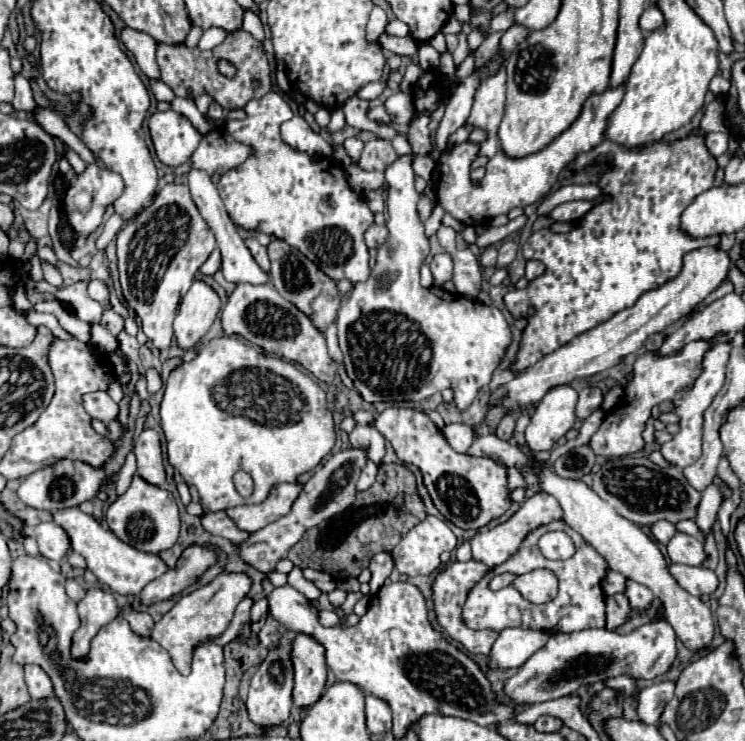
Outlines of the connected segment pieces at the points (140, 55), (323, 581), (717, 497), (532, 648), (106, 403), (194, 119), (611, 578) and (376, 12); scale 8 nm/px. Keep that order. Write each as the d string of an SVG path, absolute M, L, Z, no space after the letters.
M124 28L120 34L120 40L124 42L124 46L134 54L140 70L152 78L152 80L160 80L160 68L156 64L156 42L146 36L144 32L132 30L132 28Z
M306 568L306 570L302 570L304 572L304 578L306 580L310 580L312 584L316 584L322 592L332 592L334 588L336 588L336 582L332 580L332 576L330 574L326 574L326 572L318 572L318 570L310 570L310 568Z
M710 484L710 488L706 488L706 492L702 492L702 500L698 506L698 516L696 516L696 526L708 534L716 522L716 512L722 504L722 494L720 488Z
M506 628L500 632L490 652L490 668L520 668L538 648L546 644L550 632Z
M90 392L82 396L84 410L92 416L106 422L112 422L118 416L118 406L116 402L106 394L106 392Z
M174 100L172 102L172 108L176 110L176 112L180 112L182 116L186 116L202 134L206 134L210 128L214 128L212 124L208 124L206 120L204 120L204 116L198 112L198 108L196 108L196 104L192 102L192 100Z
M612 568L606 570L606 576L602 578L602 590L604 594L614 594L614 592L624 592L626 578L620 572L614 572Z
M376 6L370 14L368 24L366 24L366 42L376 44L378 38L382 36L382 32L384 32L384 26L386 26L386 12Z

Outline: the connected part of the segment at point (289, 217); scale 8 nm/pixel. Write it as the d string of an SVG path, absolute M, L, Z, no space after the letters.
M272 90L260 98L260 100L250 100L246 104L246 118L244 120L228 120L226 122L226 132L242 142L252 146L250 158L240 166L230 172L226 172L220 182L218 182L218 192L220 198L226 204L226 210L232 218L234 224L248 228L248 230L264 230L270 236L276 236L280 240L286 240L290 246L298 248L304 256L308 256L326 276L332 280L350 280L352 284L356 282L366 282L370 276L370 256L368 248L364 242L364 232L368 226L374 224L374 214L366 206L364 198L354 192L348 184L344 168L332 160L332 158L312 158L306 152L290 148L282 138L280 138L280 124L293 117L293 110L288 100L278 90Z

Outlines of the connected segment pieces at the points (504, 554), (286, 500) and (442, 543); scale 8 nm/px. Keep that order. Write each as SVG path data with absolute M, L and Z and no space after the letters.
M538 492L532 498L526 498L524 504L520 506L520 510L510 520L476 534L470 540L470 544L472 544L472 558L478 560L478 562L484 562L490 568L494 568L498 564L504 564L506 560L510 560L516 554L516 550L520 548L520 544L528 536L528 532L532 532L534 528L540 528L544 524L550 524L554 520L562 520L562 508L560 508L558 500L554 500L554 496L550 496L546 492Z
M284 482L274 486L264 502L234 506L234 508L228 508L226 512L238 524L238 528L246 532L258 532L264 526L272 524L274 520L286 516L300 492L302 492L302 484Z
M428 516L414 526L390 552L396 568L408 576L432 574L440 568L440 554L454 550L458 544L447 521Z

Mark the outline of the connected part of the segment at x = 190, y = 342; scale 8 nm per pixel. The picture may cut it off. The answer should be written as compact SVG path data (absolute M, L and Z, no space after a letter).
M194 280L192 288L180 300L178 316L174 320L174 334L178 346L184 350L194 348L198 340L210 330L220 306L222 302L216 290L202 280Z

